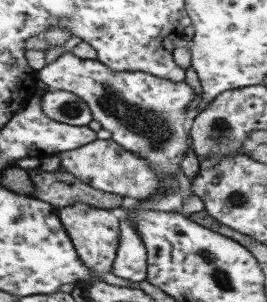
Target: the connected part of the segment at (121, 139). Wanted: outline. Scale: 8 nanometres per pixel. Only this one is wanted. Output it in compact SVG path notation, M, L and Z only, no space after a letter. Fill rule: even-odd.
M71 53L60 54L52 63L37 72L37 78L47 85L50 91L66 91L79 96L88 105L92 120L100 123L100 128L110 132L116 144L148 160L150 167L162 175L161 190L148 201L125 203L128 211L148 209L164 212L181 210L179 183L176 170L184 153L190 149L187 132L187 109L196 94L184 82L172 82L150 76L146 72L114 72L101 66L96 60L78 59Z

